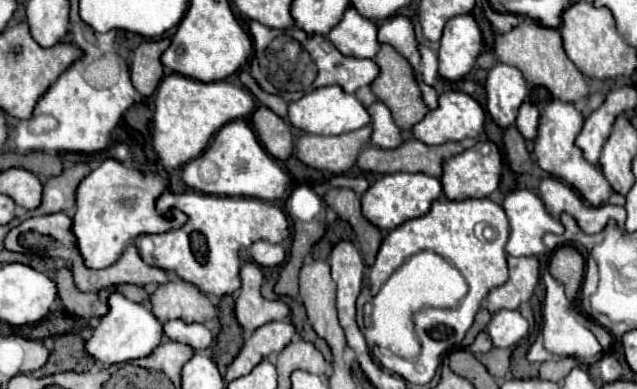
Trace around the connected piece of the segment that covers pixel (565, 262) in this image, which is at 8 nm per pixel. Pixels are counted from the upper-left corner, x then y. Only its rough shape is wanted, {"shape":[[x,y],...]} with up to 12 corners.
{"shape":[[559,247],[549,273],[575,301],[585,259],[573,247]]}

